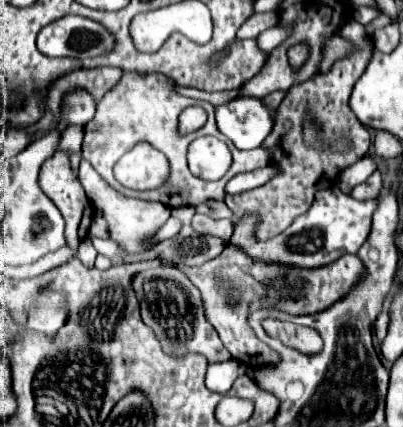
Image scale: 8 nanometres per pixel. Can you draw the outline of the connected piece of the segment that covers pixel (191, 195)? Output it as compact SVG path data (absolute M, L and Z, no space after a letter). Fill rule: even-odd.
M125 72L121 82L105 94L105 98L97 104L97 114L95 118L85 126L85 138L83 138L83 152L81 156L87 158L93 168L119 192L123 192L125 196L133 196L133 198L143 198L143 200L157 200L165 206L195 206L199 202L205 202L209 198L215 198L215 200L223 200L225 196L225 184L239 172L249 172L249 170L255 170L255 168L263 168L269 164L269 156L263 148L255 148L255 150L237 150L215 126L215 116L213 116L215 108L213 104L209 102L203 102L203 100L193 100L193 98L185 98L185 96L179 96L175 90L173 90L173 84L171 80L167 80L165 76L161 74L147 74L147 76L139 76L139 74L131 74L131 72ZM187 106L201 106L207 110L209 118L207 118L207 124L203 128L199 128L197 132L189 134L189 136L177 136L177 116L181 114L181 110L185 110ZM201 136L215 136L219 140L223 140L231 154L233 154L233 164L229 168L227 174L223 176L217 182L205 182L205 180L199 180L195 178L189 168L187 168L187 146L189 142L193 142L195 138L201 138ZM139 142L147 142L151 144L153 148L161 150L167 160L169 160L169 180L165 180L165 184L161 188L157 188L157 196L147 196L147 192L133 192L129 188L121 188L121 184L117 184L115 176L113 176L113 164L129 150L133 148L135 144Z

